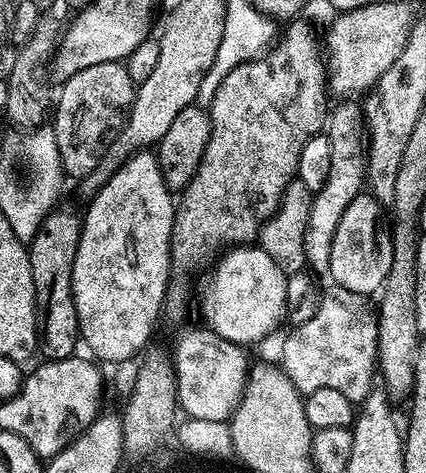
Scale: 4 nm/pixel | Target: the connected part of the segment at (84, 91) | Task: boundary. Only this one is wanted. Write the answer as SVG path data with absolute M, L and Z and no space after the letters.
M110 61L90 66L86 70L72 74L61 85L60 90L62 93L59 96L57 93L56 103L52 108L52 127L62 170L67 177L85 178L88 174L96 171L114 137L125 128L126 120L130 117L130 110L134 107L136 85L133 78L128 74L125 63Z

